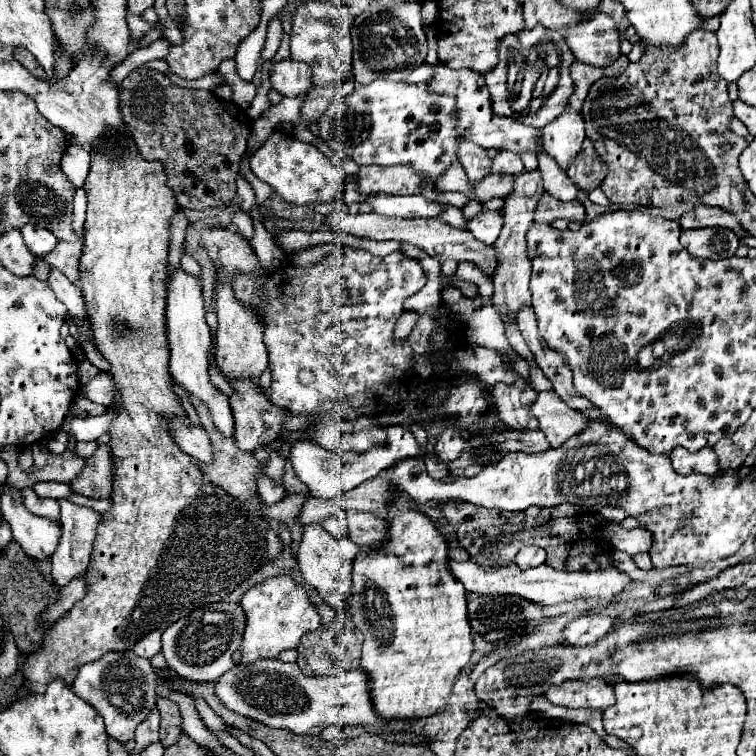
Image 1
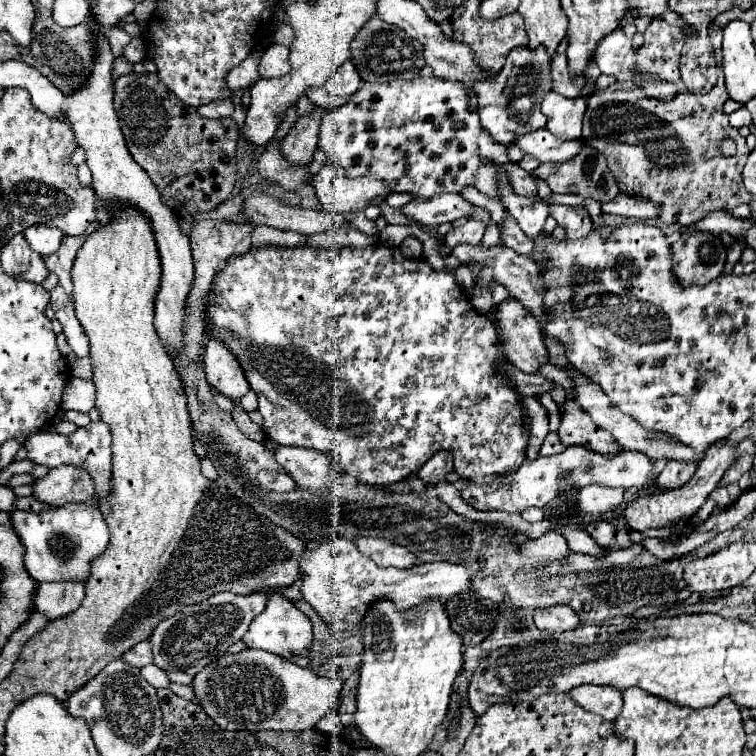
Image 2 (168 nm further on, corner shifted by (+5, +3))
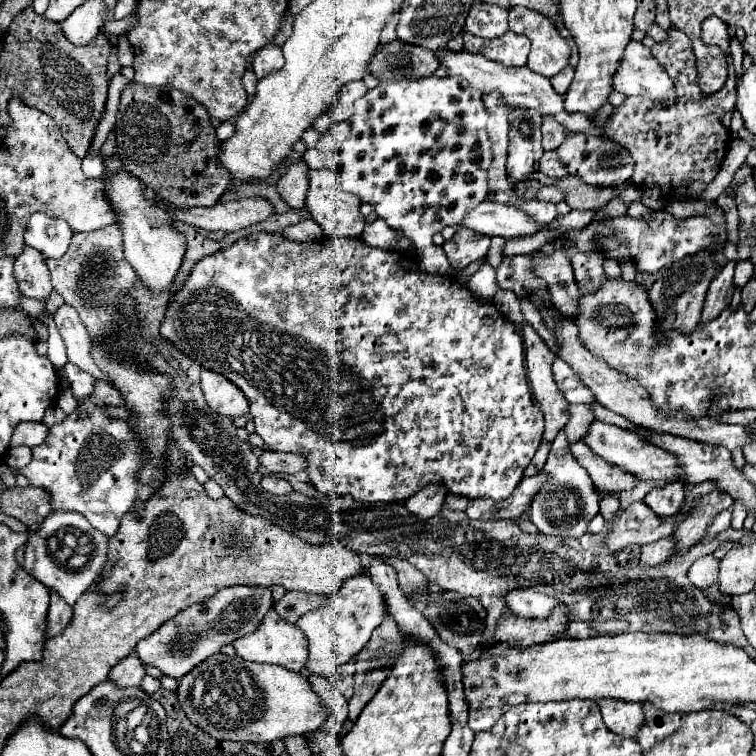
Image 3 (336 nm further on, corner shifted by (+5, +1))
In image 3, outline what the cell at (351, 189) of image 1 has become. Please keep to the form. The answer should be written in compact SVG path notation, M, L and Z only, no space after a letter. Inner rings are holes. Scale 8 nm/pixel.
M376 219L372 223L366 223L364 233L362 233L362 241L368 243L370 247L394 249L396 247L396 233L382 219Z

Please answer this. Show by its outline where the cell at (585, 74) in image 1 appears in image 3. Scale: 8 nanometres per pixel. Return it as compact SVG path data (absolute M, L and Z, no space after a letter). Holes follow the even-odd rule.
M566 67L566 69L562 69L562 73L558 73L554 79L550 79L552 81L552 87L558 91L558 93L566 93L568 91L568 85L572 83L572 75L574 75L574 67Z

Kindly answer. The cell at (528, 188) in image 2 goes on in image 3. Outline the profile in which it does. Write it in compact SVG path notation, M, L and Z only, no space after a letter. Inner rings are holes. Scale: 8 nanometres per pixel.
M544 185L544 187L540 187L536 199L540 199L540 201L550 201L550 203L558 203L558 201L564 201L564 193L562 193L560 189L556 189L556 187Z

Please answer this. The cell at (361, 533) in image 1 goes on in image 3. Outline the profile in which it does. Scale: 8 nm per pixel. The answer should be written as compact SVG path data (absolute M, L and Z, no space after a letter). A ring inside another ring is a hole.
M384 557L384 561L390 561L390 565L394 565L400 589L406 595L416 591L416 589L426 587L426 577L418 569L414 569L414 565L410 565L406 559L402 559L402 557L398 557L398 559L396 557Z

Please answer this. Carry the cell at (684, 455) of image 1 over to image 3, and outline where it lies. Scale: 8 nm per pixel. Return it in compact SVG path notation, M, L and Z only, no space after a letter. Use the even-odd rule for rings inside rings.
M676 479L672 483L666 483L664 487L652 489L644 497L644 503L650 505L650 509L654 513L658 513L660 517L670 517L670 515L678 513L680 505L684 501L684 495L686 495L686 485Z

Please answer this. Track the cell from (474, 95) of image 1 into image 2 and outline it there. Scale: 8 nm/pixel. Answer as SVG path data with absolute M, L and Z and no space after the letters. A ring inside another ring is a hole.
M548 129L542 131L532 131L530 135L522 135L516 143L520 149L524 149L528 155L534 155L540 159L540 163L550 161L550 163L564 163L574 159L582 147L584 139L568 139L568 137L554 137Z

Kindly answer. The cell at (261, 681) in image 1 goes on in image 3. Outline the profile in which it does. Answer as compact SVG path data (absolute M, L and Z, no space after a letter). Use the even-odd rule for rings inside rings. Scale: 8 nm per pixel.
M212 655L202 661L198 667L192 669L186 677L180 679L178 691L180 707L188 715L190 721L200 725L216 739L230 739L230 741L274 741L284 739L288 735L306 735L316 731L320 723L328 717L328 709L322 697L312 689L310 681L296 671L286 671L284 667L270 665L270 663L250 663L238 655Z

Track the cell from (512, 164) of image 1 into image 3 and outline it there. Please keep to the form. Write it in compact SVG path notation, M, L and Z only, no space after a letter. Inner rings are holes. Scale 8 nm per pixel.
M544 151L542 161L540 161L540 165L538 165L538 171L544 173L544 175L548 175L548 177L562 177L562 175L568 175L566 169L562 167L562 163L556 161L556 159L558 159L558 157L556 157L554 151Z

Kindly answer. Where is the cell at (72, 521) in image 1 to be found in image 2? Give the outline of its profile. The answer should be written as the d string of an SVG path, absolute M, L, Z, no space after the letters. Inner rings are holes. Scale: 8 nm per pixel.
M40 583L36 593L36 609L46 619L56 621L80 607L84 599L84 583Z

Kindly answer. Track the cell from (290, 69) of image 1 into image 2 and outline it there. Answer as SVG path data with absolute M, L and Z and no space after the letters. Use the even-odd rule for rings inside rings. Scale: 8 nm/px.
M272 43L272 45L264 51L264 55L262 55L262 59L260 59L260 65L258 65L260 77L272 79L272 77L282 77L282 75L286 75L286 73L290 71L288 55L290 55L288 47L278 45L278 43Z

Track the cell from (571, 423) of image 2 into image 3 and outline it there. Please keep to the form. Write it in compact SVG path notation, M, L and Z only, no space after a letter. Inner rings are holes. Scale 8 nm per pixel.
M592 421L588 425L588 431L582 437L582 441L594 453L598 453L598 457L608 461L610 465L618 465L618 467L626 469L628 473L632 473L638 479L664 479L664 481L684 479L684 477L680 477L680 469L678 469L676 459L668 451L664 451L660 447L654 447L652 443L642 441L636 433L624 431L624 429L616 427L616 425L608 425L608 423L602 423L602 421Z

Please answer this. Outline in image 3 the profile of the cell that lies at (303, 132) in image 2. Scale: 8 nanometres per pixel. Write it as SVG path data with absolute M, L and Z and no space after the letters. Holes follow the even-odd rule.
M296 159L296 161L288 163L286 171L282 173L282 177L276 183L278 193L292 209L304 207L304 199L306 199L306 191L308 191L308 181L306 181L308 173L310 173L308 163L304 159Z

